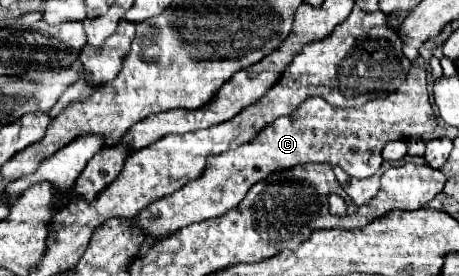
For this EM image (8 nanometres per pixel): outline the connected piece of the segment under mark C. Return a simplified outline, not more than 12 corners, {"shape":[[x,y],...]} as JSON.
{"shape":[[424,69],[358,109],[310,97],[136,215],[162,237],[234,209],[270,173],[330,163],[356,179],[382,145],[426,137]]}

